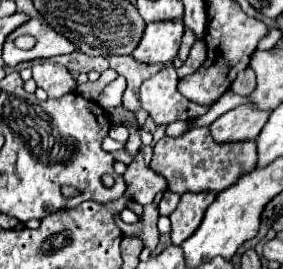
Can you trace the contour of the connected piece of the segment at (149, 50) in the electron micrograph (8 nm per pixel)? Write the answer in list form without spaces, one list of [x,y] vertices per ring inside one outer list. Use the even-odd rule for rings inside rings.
[[[183,19],[173,21],[153,21],[147,25],[139,47],[133,51],[133,57],[143,63],[169,63],[175,59],[185,25]]]

